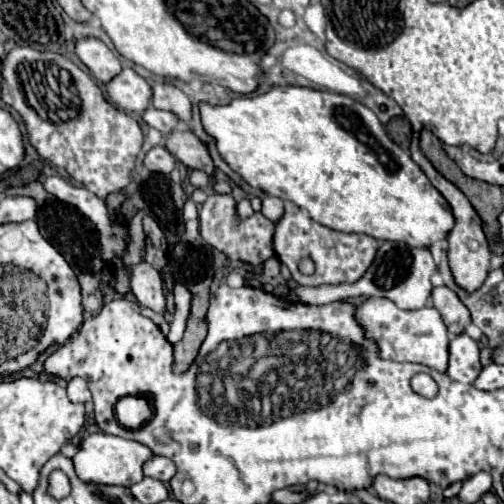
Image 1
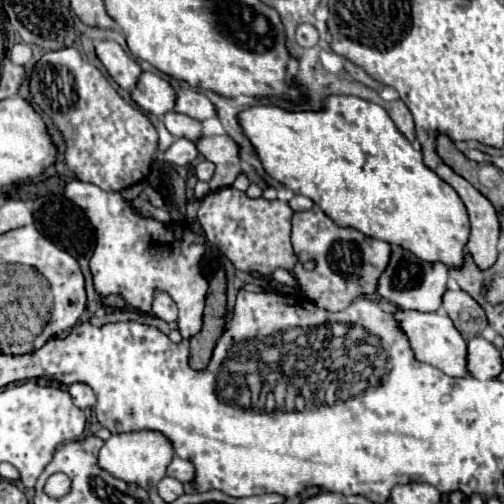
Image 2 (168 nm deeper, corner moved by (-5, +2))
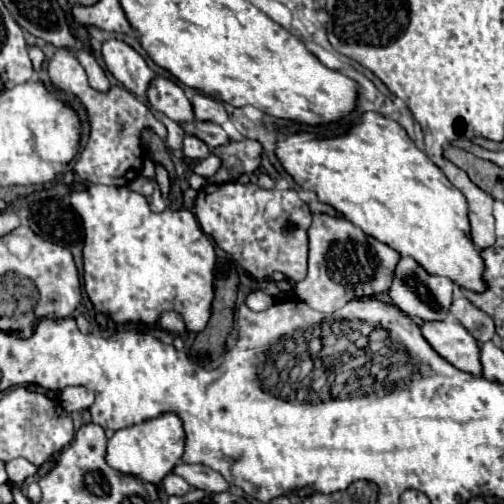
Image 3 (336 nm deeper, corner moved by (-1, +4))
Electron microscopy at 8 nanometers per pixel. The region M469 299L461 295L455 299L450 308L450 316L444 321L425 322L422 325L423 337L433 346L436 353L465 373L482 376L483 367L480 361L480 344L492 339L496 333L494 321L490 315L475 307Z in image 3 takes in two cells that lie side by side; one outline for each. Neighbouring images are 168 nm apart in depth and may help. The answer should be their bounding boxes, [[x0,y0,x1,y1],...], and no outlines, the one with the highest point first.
[[450,295,496,344],[423,315,482,376]]

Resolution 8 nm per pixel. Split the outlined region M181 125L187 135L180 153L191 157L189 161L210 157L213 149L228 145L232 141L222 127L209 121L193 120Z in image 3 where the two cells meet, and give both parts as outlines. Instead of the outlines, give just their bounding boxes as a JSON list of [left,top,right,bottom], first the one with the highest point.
[[181,120,232,150],[181,134,212,161]]

